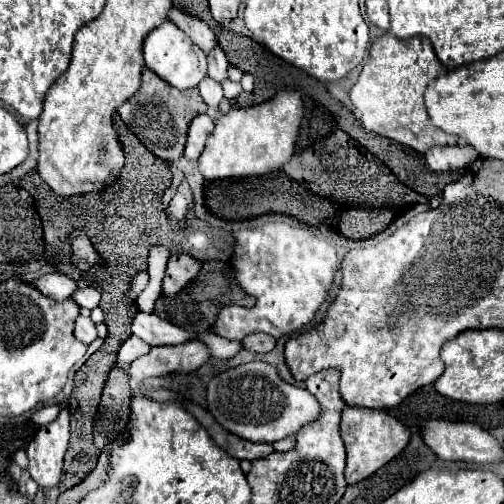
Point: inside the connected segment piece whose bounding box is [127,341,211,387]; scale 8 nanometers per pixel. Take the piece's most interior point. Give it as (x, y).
(160, 360)

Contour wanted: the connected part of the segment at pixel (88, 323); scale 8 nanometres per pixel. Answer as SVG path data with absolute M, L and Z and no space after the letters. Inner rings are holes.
M79 317L79 319L75 321L73 333L75 333L75 337L77 337L81 343L85 343L85 345L89 345L89 343L97 337L95 323L93 323L89 317Z

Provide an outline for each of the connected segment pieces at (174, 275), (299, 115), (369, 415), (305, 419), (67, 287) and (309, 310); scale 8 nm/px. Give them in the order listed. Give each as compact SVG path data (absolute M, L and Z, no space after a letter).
M173 253L167 261L167 271L163 279L163 291L167 295L179 293L201 269L201 261L189 253Z
M281 89L265 103L229 109L217 123L207 139L207 145L199 157L199 171L205 179L249 177L265 175L283 163L287 163L295 151L299 137L299 125L303 119L303 97L299 91Z
M345 407L341 417L341 437L347 449L347 467L345 479L349 485L359 483L361 479L373 475L393 457L397 457L411 439L409 429L381 409L365 409L365 407Z
M261 361L237 365L237 367L231 367L219 375L215 375L207 385L207 403L209 403L211 415L227 431L239 435L241 439L255 441L255 443L275 443L275 441L281 441L285 437L295 437L305 425L317 421L321 417L319 401L313 399L313 395L307 389L301 389L297 385L283 381L273 365L261 363Z
M61 273L43 275L43 277L35 279L31 285L33 285L39 293L43 293L43 295L55 299L55 301L69 299L69 297L75 293L75 289L77 289L75 281L69 279L69 277L65 277L65 275L61 275Z
M271 221L255 229L237 229L231 237L235 241L229 261L233 281L247 295L257 297L257 303L251 309L239 305L223 307L209 331L229 341L243 341L247 335L259 331L281 339L307 327L319 307L327 301L339 269L335 247L307 227L279 221Z

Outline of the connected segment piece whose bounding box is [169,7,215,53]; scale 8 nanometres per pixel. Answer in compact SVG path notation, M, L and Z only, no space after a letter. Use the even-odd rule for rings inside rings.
M171 7L171 9L169 9L169 19L171 19L179 29L183 29L183 31L191 37L191 41L193 41L195 45L199 45L205 53L209 53L209 51L213 49L213 45L215 45L215 33L211 31L211 27L209 27L203 19L193 17L193 15L177 9L177 7Z

